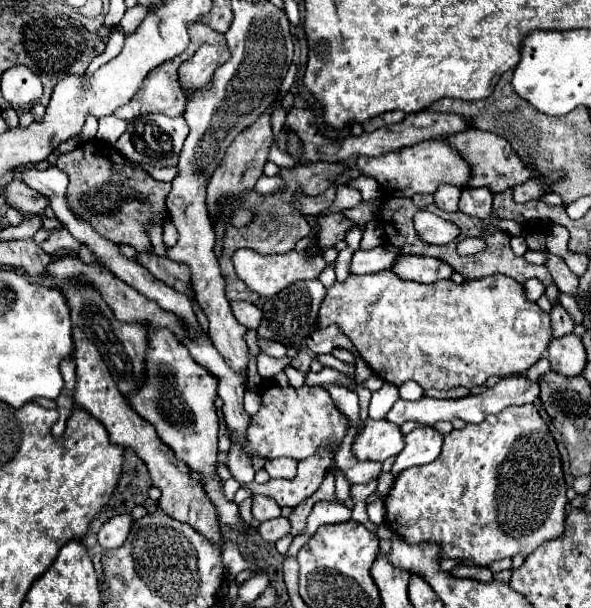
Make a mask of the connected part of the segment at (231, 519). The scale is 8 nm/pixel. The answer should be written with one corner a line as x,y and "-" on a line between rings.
153,329
149,333
149,349
147,349
147,379
145,385
133,395
133,409
145,417
155,429
159,429
161,441
165,441
177,459
189,465
189,469
199,471
205,479
205,491
209,493
211,501
217,507
219,521
235,527
245,529
247,525
239,517
237,503
231,503
223,497
219,489
219,475
215,473
217,461
217,429
219,419
215,413
215,397
217,397
217,377
205,371
201,365
193,361
187,347
177,343
177,339
169,333
169,329

